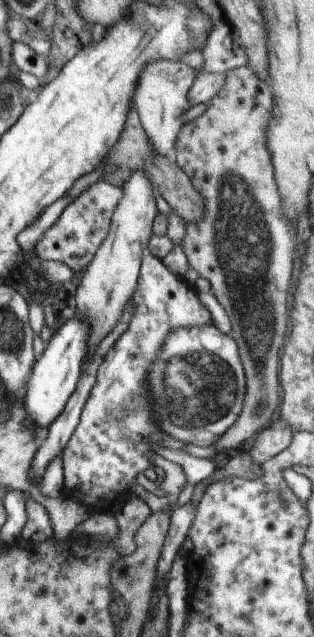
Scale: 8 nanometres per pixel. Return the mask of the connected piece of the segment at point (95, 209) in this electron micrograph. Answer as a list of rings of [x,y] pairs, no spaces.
[[[105,180],[87,187],[85,192],[67,205],[59,219],[43,232],[41,239],[36,243],[37,256],[43,260],[65,263],[74,271],[75,279],[81,277],[110,232],[112,215],[123,196],[123,190],[119,186],[114,186]]]

